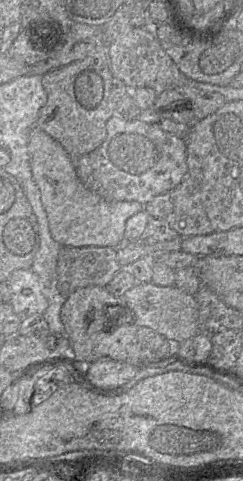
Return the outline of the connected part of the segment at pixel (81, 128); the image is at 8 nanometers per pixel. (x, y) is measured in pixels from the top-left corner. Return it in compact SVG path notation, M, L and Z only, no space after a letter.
M107 49L51 70L42 76L47 101L40 109L37 126L58 141L71 158L87 154L102 144L106 123L115 114L112 98L112 74Z

